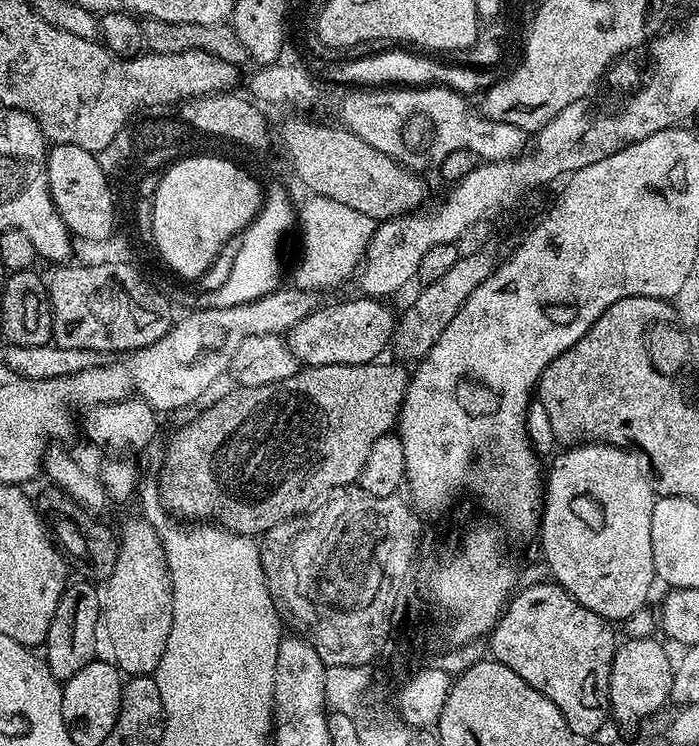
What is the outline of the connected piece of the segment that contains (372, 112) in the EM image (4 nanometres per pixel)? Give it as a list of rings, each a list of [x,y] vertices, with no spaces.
[[[360,86],[348,93],[340,100],[340,120],[343,127],[349,128],[362,142],[370,142],[374,150],[382,150],[394,162],[404,168],[410,168],[417,174],[427,173],[427,168],[439,169],[442,161],[454,150],[474,150],[481,161],[510,160],[519,156],[526,148],[525,129],[510,126],[510,122],[494,122],[478,111],[467,95],[453,92],[441,86],[425,87],[365,87]]]

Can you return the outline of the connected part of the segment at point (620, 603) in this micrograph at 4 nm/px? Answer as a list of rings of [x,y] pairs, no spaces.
[[[585,442],[563,449],[564,453],[552,464],[552,469],[547,469],[546,483],[544,486],[544,506],[540,514],[538,525],[538,537],[540,536],[540,552],[552,571],[551,579],[561,584],[576,599],[582,602],[594,614],[604,617],[609,622],[623,622],[634,614],[634,610],[645,607],[649,603],[648,595],[652,592],[652,583],[657,583],[658,577],[654,570],[654,550],[650,546],[650,514],[654,510],[658,499],[654,491],[654,476],[650,471],[647,456],[628,446],[617,446],[615,444],[601,444],[599,442]]]

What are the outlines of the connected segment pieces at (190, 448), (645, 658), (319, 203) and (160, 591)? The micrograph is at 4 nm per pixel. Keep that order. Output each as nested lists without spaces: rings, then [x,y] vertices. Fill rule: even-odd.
[[[400,362],[384,363],[304,366],[292,377],[282,378],[281,381],[253,388],[240,386],[236,388],[237,392],[226,393],[221,400],[214,401],[205,412],[194,417],[185,428],[180,429],[169,442],[168,453],[164,456],[164,465],[160,468],[160,480],[158,479],[161,503],[173,517],[191,518],[196,522],[215,521],[220,527],[229,528],[232,532],[260,538],[278,527],[279,524],[295,521],[301,514],[307,513],[324,497],[330,495],[334,489],[347,484],[356,484],[366,466],[366,458],[370,458],[370,450],[374,450],[374,442],[378,442],[378,438],[389,435],[397,427],[400,419],[400,407],[408,390],[409,369],[404,369],[407,367]]]
[[[656,638],[646,640],[625,639],[617,647],[612,659],[610,670],[610,694],[608,703],[610,705],[610,716],[613,721],[620,724],[640,724],[647,716],[652,716],[665,703],[669,703],[672,694],[672,674],[674,671],[673,657],[668,657],[668,652],[656,641]]]
[[[313,195],[312,200],[304,204],[304,209],[299,209],[298,224],[304,227],[304,253],[300,256],[300,265],[296,268],[295,287],[304,289],[305,292],[323,293],[323,288],[336,288],[343,280],[348,280],[357,275],[361,267],[364,250],[368,247],[370,238],[376,233],[377,221],[371,220],[366,214],[358,214],[358,210],[350,210],[350,206],[342,206],[342,202],[334,202],[325,196]]]
[[[143,518],[128,521],[120,530],[116,566],[111,576],[104,582],[101,597],[102,626],[107,634],[112,650],[111,659],[123,675],[153,675],[166,650],[170,627],[173,625],[173,584],[169,563],[166,562],[165,548],[160,536],[151,523]]]

